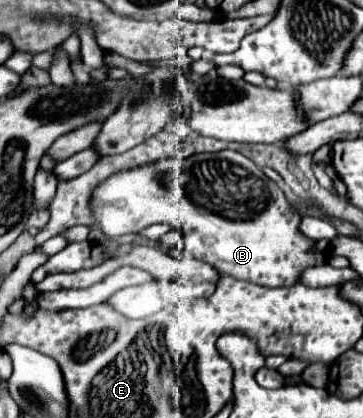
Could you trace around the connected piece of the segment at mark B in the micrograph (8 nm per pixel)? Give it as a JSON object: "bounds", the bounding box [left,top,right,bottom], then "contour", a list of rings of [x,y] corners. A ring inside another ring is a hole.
{"bounds":[90,149,328,287],"contour":[[[232,149],[198,153],[182,161],[180,173],[184,175],[184,185],[178,183],[176,175],[172,175],[172,169],[164,167],[164,161],[160,165],[156,161],[150,165],[132,167],[128,171],[118,171],[116,175],[104,179],[104,183],[96,185],[90,199],[90,209],[96,223],[110,237],[138,233],[154,223],[168,223],[170,227],[182,231],[186,253],[192,257],[210,263],[226,275],[266,287],[292,287],[300,281],[300,275],[308,267],[328,263],[326,251],[318,251],[316,241],[300,231],[302,215],[288,201],[284,191],[272,179],[268,179],[262,169],[256,167],[256,163],[246,155]]]}

